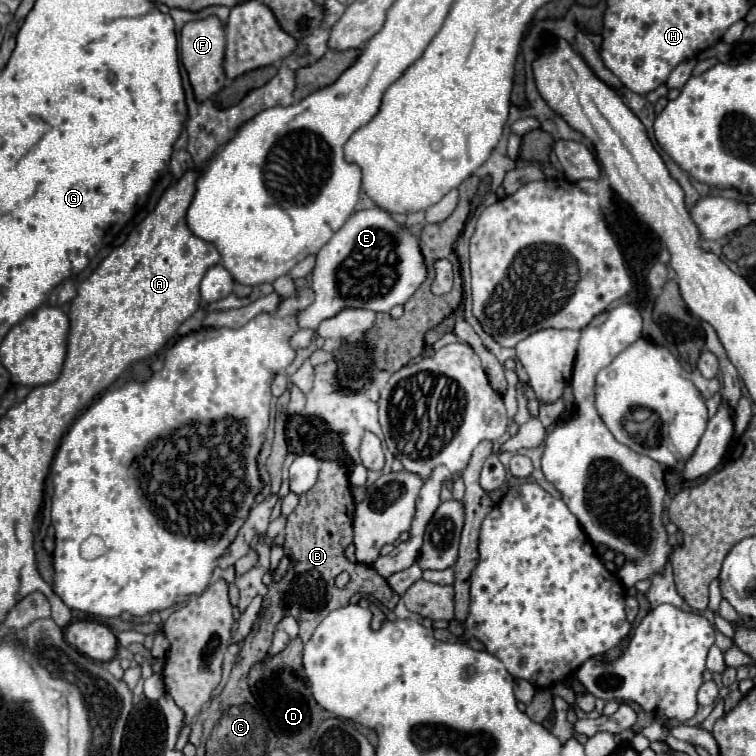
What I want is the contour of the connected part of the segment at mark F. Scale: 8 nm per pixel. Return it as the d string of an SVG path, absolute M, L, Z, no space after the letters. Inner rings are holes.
M208 16L202 20L194 20L188 22L182 28L182 36L180 36L180 50L182 50L182 64L188 72L190 84L194 88L196 100L206 100L210 96L214 96L216 92L220 92L226 84L226 74L224 74L224 48L226 48L226 34L224 34L224 26L218 20L218 16Z

